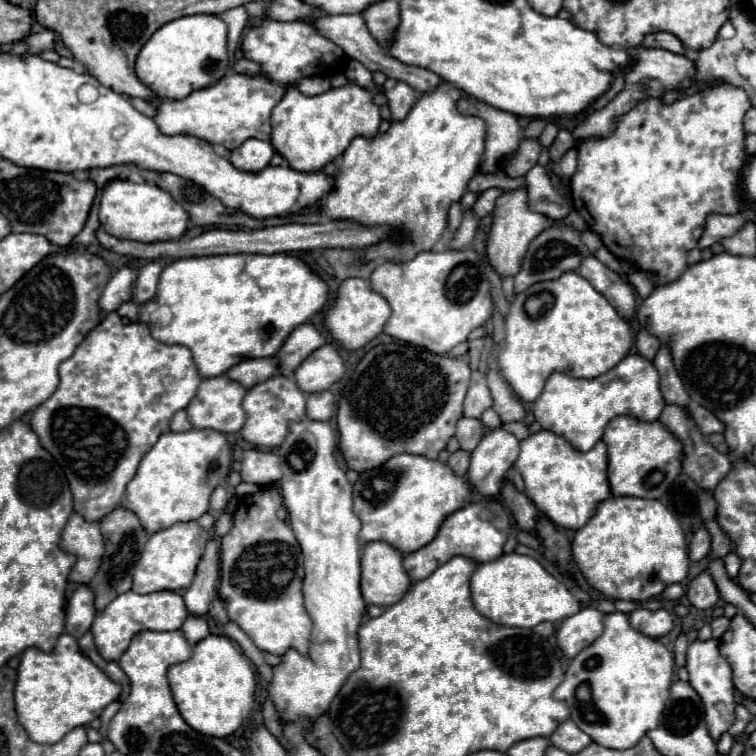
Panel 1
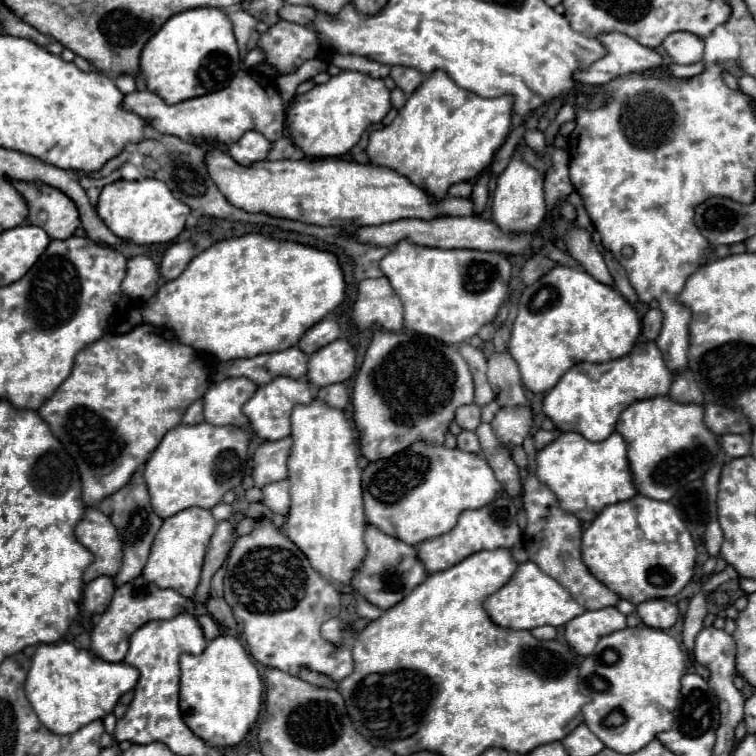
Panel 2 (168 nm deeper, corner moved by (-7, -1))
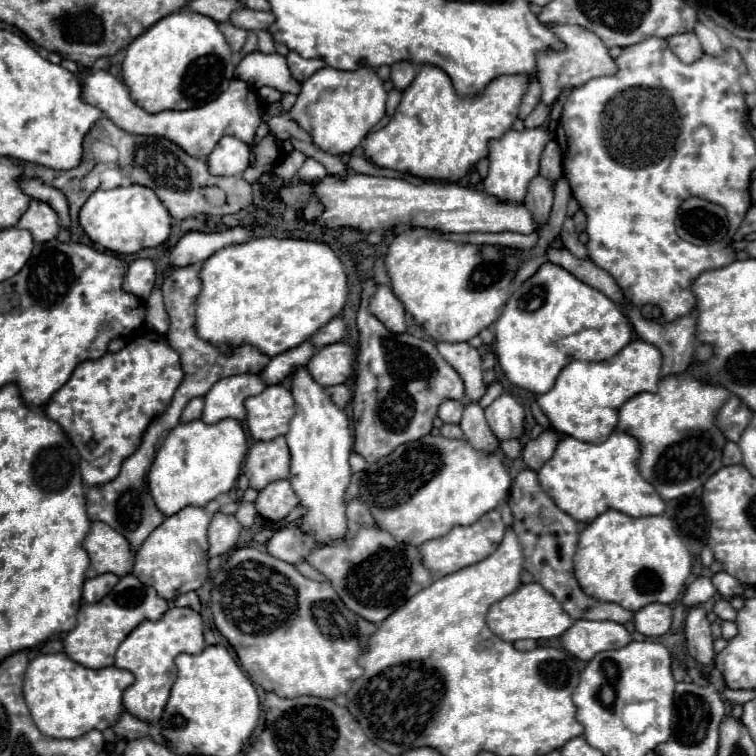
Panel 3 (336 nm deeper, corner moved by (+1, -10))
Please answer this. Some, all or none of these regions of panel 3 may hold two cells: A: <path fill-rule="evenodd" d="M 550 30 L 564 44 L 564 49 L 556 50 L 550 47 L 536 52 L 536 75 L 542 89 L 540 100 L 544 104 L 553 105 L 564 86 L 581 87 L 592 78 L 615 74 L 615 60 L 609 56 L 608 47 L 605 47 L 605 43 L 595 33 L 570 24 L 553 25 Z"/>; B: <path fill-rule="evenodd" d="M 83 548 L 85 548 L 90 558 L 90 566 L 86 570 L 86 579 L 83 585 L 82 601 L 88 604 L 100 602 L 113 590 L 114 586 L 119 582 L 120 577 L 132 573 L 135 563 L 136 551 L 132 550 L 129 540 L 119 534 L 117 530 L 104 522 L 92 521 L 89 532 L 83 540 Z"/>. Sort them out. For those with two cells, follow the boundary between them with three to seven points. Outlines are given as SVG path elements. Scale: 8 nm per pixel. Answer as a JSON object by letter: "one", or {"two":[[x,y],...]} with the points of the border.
{"A":"one","B":{"two":[[120,576],[106,572],[86,579]]}}

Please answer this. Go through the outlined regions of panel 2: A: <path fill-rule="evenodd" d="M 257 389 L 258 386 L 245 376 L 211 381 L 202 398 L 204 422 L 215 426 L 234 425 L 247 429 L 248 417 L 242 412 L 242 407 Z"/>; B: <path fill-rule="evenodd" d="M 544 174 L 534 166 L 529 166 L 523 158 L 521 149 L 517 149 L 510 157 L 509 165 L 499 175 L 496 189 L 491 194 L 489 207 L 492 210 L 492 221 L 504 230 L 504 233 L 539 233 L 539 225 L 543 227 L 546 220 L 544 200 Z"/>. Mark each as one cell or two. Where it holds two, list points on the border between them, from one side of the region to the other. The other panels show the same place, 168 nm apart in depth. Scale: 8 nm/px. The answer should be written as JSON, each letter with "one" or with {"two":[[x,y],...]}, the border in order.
{"A":"one","B":"one"}

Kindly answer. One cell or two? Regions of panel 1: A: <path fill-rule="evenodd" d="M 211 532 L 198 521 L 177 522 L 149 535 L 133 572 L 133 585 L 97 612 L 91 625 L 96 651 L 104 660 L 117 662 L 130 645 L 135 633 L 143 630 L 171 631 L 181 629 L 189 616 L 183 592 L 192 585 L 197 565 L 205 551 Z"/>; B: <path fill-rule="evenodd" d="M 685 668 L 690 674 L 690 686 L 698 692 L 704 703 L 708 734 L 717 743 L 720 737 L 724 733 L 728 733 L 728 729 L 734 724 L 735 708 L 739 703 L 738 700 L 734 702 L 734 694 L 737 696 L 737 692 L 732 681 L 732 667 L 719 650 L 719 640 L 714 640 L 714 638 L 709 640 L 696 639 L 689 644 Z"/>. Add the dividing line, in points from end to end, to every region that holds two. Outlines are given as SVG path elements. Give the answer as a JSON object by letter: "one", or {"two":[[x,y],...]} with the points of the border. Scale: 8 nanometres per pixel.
{"A":{"two":[[131,589],[143,594],[170,589],[181,594]]},"B":"one"}

